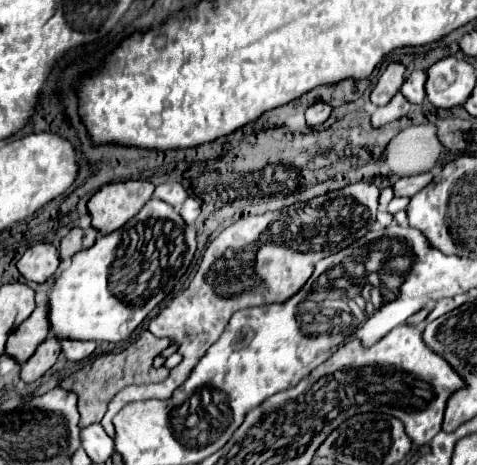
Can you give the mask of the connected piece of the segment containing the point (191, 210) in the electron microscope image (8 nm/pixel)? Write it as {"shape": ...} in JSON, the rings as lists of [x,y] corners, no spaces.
{"shape":[[[187,198],[185,204],[181,206],[181,218],[187,222],[187,224],[193,224],[197,220],[197,216],[201,214],[201,206],[199,206],[199,200],[195,198]]]}

